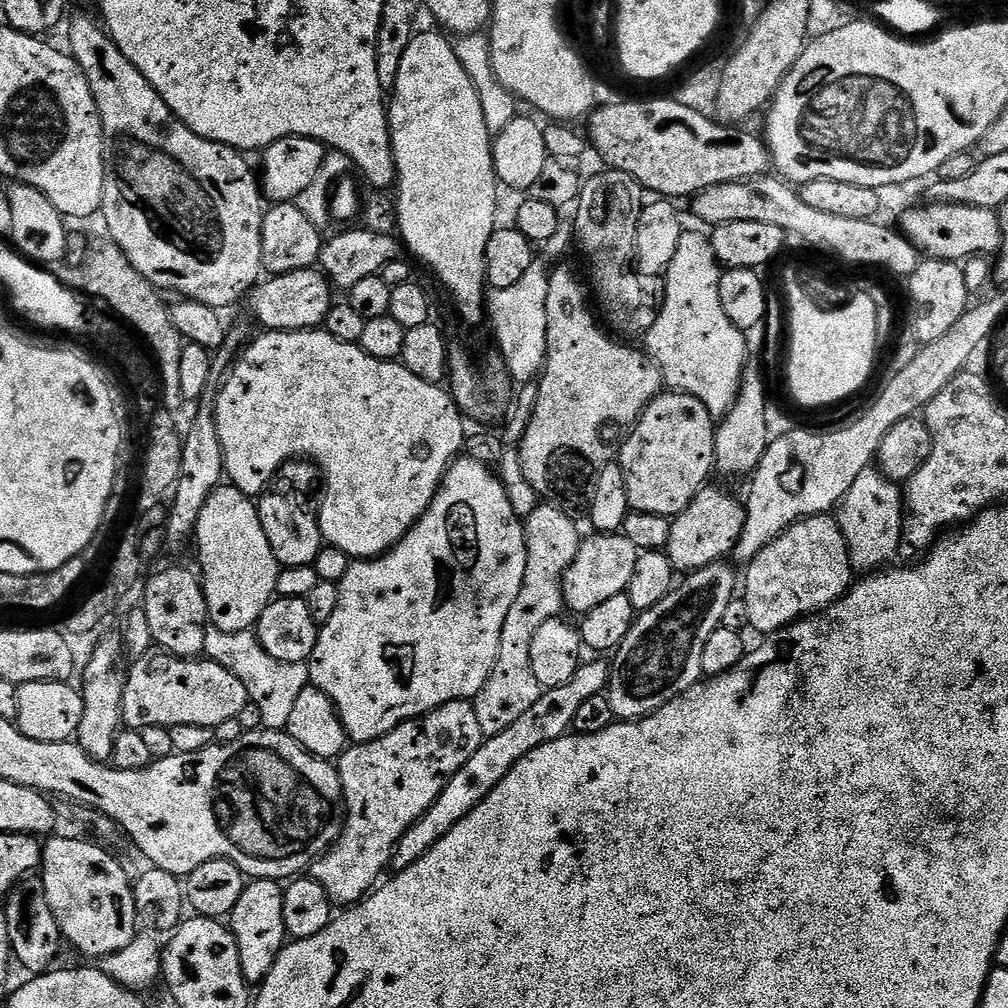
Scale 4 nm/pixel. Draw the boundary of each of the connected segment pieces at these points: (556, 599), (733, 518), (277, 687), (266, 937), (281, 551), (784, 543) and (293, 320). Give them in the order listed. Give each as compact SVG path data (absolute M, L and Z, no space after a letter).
M547 502L539 506L524 520L526 578L522 578L522 590L518 590L518 598L506 613L506 622L502 622L502 642L498 642L494 670L490 670L486 686L474 698L474 714L478 714L478 726L482 726L486 738L502 734L538 702L542 689L538 678L534 678L534 666L530 666L530 642L534 642L534 633L546 621L565 611L564 575L582 543L582 535L569 513Z
M705 486L694 502L672 520L666 555L677 573L697 572L711 564L721 563L736 549L744 525L745 505L741 501L739 504L726 489L712 487Z
M207 627L203 655L225 666L246 686L249 701L258 706L260 723L267 731L285 731L290 722L291 710L302 690L309 685L307 664L284 664L266 654L257 642L255 631L224 632Z
M257 880L245 883L242 898L230 913L230 931L238 946L238 958L242 962L242 974L249 985L259 986L270 974L278 954L284 949L288 931L282 918L284 888L279 880Z
M289 462L276 474L270 487L259 497L258 507L260 509L260 521L266 530L266 538L270 542L270 550L274 550L274 558L277 564L285 568L294 566L315 565L318 554L322 547L320 535L320 501L321 493L318 491L318 481L322 473L315 464L311 462Z
M831 515L811 516L791 524L777 540L770 542L766 550L762 550L747 565L748 577L742 580L742 598L746 602L748 624L756 627L763 634L781 632L789 624L803 620L806 616L814 616L817 612L836 604L847 593L854 583L852 559L848 557L848 547L839 523Z
M315 267L274 276L257 283L250 293L252 316L269 332L306 332L316 330L328 317L334 303L334 289L327 276Z

